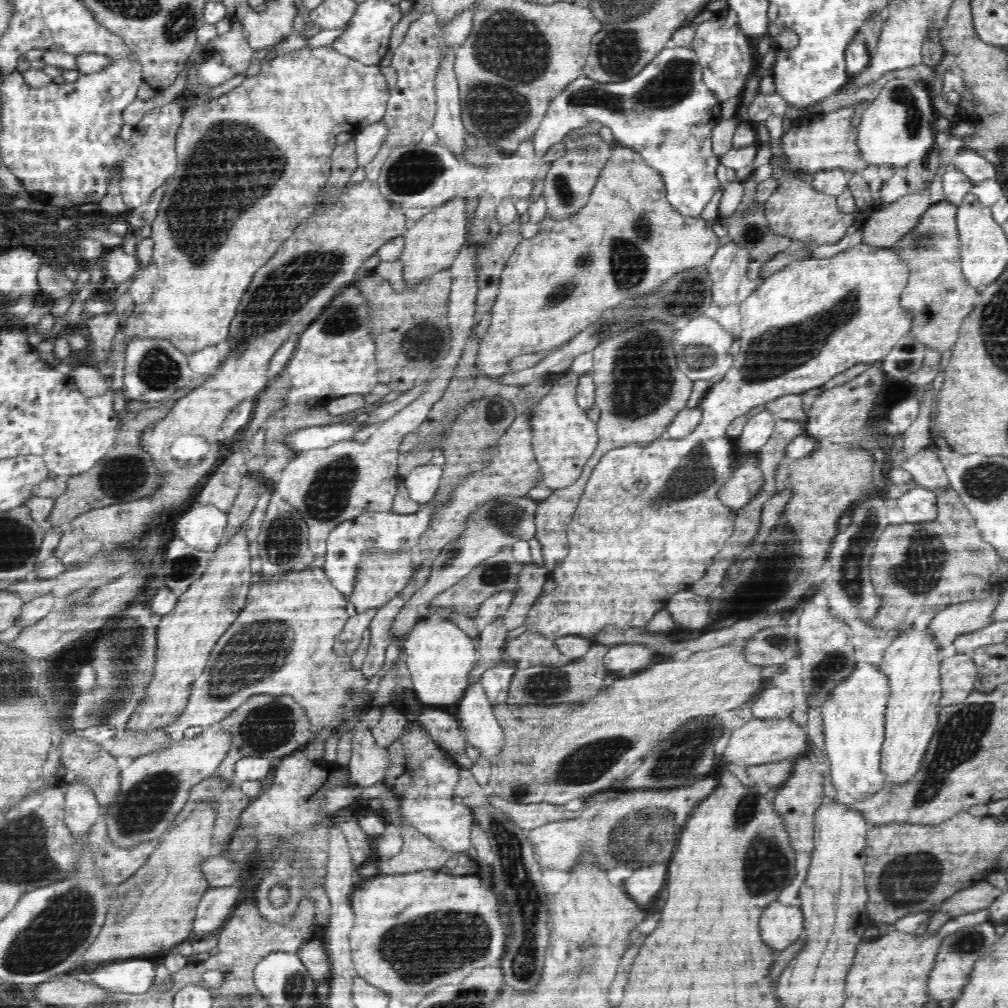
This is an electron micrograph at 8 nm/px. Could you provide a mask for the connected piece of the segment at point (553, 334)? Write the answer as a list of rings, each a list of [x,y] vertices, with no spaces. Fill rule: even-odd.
[[[617,144],[612,148],[612,156],[598,176],[588,204],[566,220],[554,220],[548,215],[538,224],[539,233],[531,239],[522,239],[506,262],[500,290],[491,310],[490,328],[480,341],[475,362],[477,370],[487,378],[496,381],[512,372],[508,362],[516,356],[558,349],[560,344],[586,330],[606,310],[616,308],[622,300],[650,296],[675,274],[710,262],[720,246],[712,231],[716,220],[682,216],[666,200],[662,175],[650,168],[640,158],[639,152],[632,148],[618,148]]]

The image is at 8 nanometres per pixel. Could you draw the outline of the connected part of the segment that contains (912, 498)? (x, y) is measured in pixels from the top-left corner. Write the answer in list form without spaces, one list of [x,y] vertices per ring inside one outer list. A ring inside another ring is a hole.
[[[917,485],[898,498],[898,506],[904,512],[904,523],[930,522],[937,517],[937,498],[935,492]]]

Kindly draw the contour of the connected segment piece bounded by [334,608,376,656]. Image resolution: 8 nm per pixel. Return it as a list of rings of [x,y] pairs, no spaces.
[[[370,608],[370,610],[362,612],[362,614],[356,613],[356,616],[352,616],[350,620],[346,621],[340,636],[336,638],[336,644],[334,644],[334,652],[338,656],[350,656],[360,646],[364,630],[369,628],[369,624],[374,618],[374,610],[376,608]]]

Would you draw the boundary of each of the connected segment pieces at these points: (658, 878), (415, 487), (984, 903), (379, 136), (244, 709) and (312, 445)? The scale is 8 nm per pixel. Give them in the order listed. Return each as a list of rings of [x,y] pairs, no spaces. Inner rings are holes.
[[[656,864],[650,868],[640,868],[624,882],[626,892],[638,902],[648,904],[656,898],[656,894],[664,888],[666,882],[666,864]]]
[[[432,462],[413,468],[404,479],[412,500],[422,506],[430,502],[437,493],[442,474],[443,467],[436,466]]]
[[[981,881],[972,887],[964,888],[950,896],[937,910],[946,912],[950,918],[963,916],[982,909],[988,909],[1001,895],[1003,891],[995,888],[987,881]]]
[[[384,121],[375,122],[354,133],[356,160],[360,167],[372,162],[388,136],[388,125]]]
[[[260,694],[251,696],[242,706],[239,706],[236,710],[228,714],[224,720],[221,720],[217,726],[232,737],[232,740],[230,740],[230,750],[228,750],[228,754],[226,754],[215,773],[218,776],[222,776],[224,781],[232,780],[232,776],[234,776],[232,768],[235,767],[237,760],[243,759],[245,756],[266,756],[270,759],[283,759],[285,756],[299,749],[305,748],[308,742],[314,739],[312,723],[308,722],[308,715],[306,715],[304,707],[290,695],[274,696],[270,694]]]
[[[330,424],[299,429],[286,438],[286,443],[294,452],[312,451],[328,448],[344,440],[352,440],[359,430],[367,428],[367,424]]]

